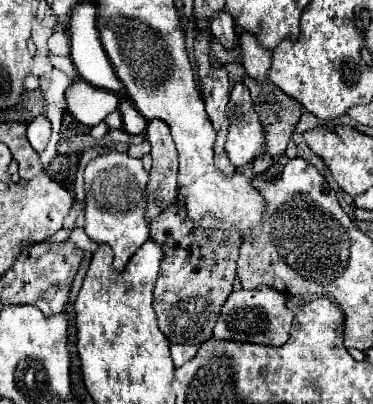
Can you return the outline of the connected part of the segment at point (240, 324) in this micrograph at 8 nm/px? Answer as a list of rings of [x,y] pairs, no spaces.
[[[260,285],[250,291],[240,289],[240,291],[234,291],[224,303],[220,311],[220,319],[216,321],[216,327],[214,327],[214,337],[278,347],[288,341],[292,319],[294,319],[294,313],[288,309],[286,297],[280,291],[274,291],[268,285]]]

